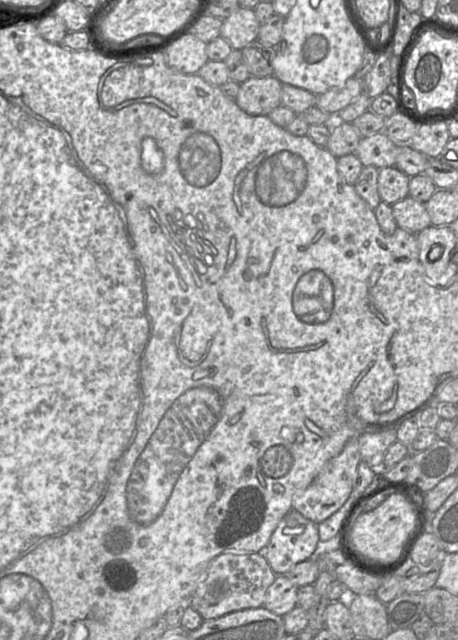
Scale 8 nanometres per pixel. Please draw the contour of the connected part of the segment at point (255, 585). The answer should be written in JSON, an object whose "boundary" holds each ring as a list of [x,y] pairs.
{"boundary":[[[263,553],[221,554],[211,562],[205,578],[191,597],[190,606],[204,621],[235,611],[264,607],[266,592],[276,576]]]}

